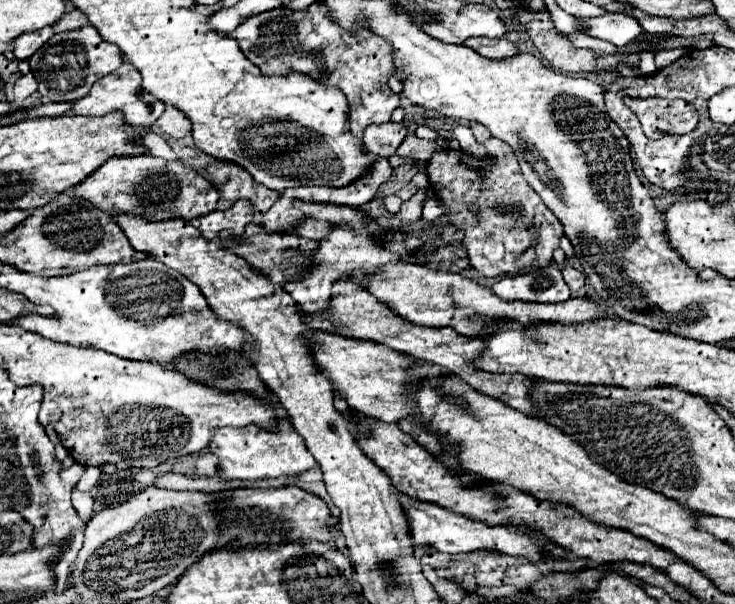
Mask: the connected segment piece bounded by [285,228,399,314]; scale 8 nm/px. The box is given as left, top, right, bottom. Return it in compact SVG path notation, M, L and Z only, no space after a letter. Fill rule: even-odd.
M335 228L319 242L319 250L315 252L315 266L303 276L303 280L287 282L285 292L291 294L291 298L303 308L305 314L319 314L319 310L327 310L327 302L331 298L329 290L335 280L355 270L373 272L387 262L399 262L399 254L389 254L383 250L383 246L379 246L379 242L375 242L375 238L367 238L367 234L351 234L349 230Z

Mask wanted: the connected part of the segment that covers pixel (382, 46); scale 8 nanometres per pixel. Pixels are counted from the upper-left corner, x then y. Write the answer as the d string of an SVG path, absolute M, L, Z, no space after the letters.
M313 2L307 10L277 8L261 12L243 20L229 36L239 42L243 54L267 76L301 72L325 86L339 88L349 100L349 124L355 138L363 138L363 130L369 124L389 122L393 110L401 106L401 96L387 84L395 72L395 64L391 62L391 44L369 30L349 34L329 20L327 6L323 2Z

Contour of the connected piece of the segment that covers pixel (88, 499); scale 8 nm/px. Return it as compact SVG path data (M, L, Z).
M73 488L71 501L77 513L84 521L89 520L93 515L94 500L89 493L81 492L77 488Z

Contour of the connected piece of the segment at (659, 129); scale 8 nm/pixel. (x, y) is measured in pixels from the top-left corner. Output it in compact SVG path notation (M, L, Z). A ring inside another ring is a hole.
M625 98L625 104L637 114L647 138L663 138L667 134L685 134L697 126L697 110L683 100L663 98Z

